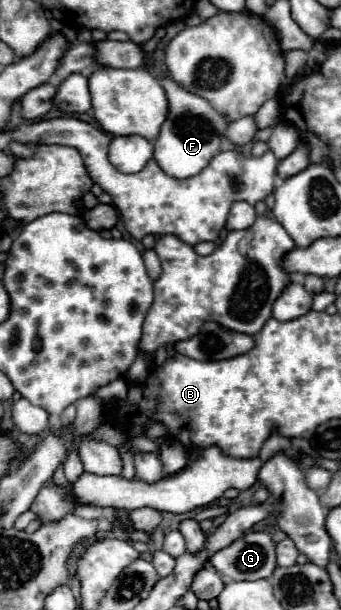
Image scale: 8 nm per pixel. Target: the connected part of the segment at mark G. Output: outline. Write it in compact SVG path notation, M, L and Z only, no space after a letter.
M247 532L211 558L213 568L229 580L269 578L277 566L275 542L265 532Z

